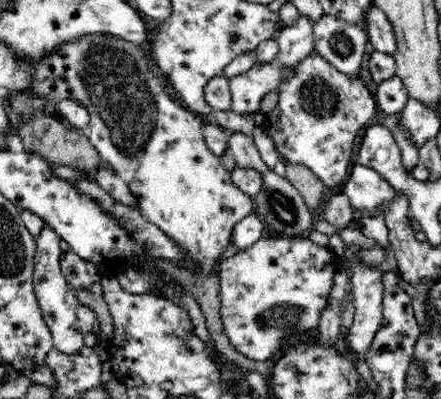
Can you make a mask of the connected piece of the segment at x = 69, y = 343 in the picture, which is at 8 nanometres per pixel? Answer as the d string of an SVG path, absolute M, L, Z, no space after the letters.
M45 225L40 235L35 238L37 254L33 268L33 287L40 305L44 324L52 335L53 346L62 354L78 354L84 348L84 335L77 325L77 308L80 305L76 289L64 279L60 269L61 237L53 228Z

